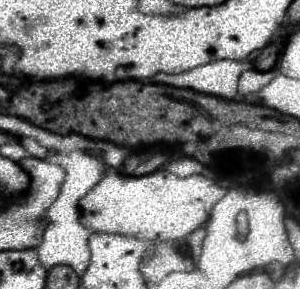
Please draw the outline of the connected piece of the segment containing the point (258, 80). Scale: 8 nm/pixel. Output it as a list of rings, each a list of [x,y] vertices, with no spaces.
[[[255,68],[242,73],[238,82],[238,92],[242,96],[248,96],[254,92],[258,92],[266,84],[268,84],[275,76],[275,69],[268,72],[260,72]]]

